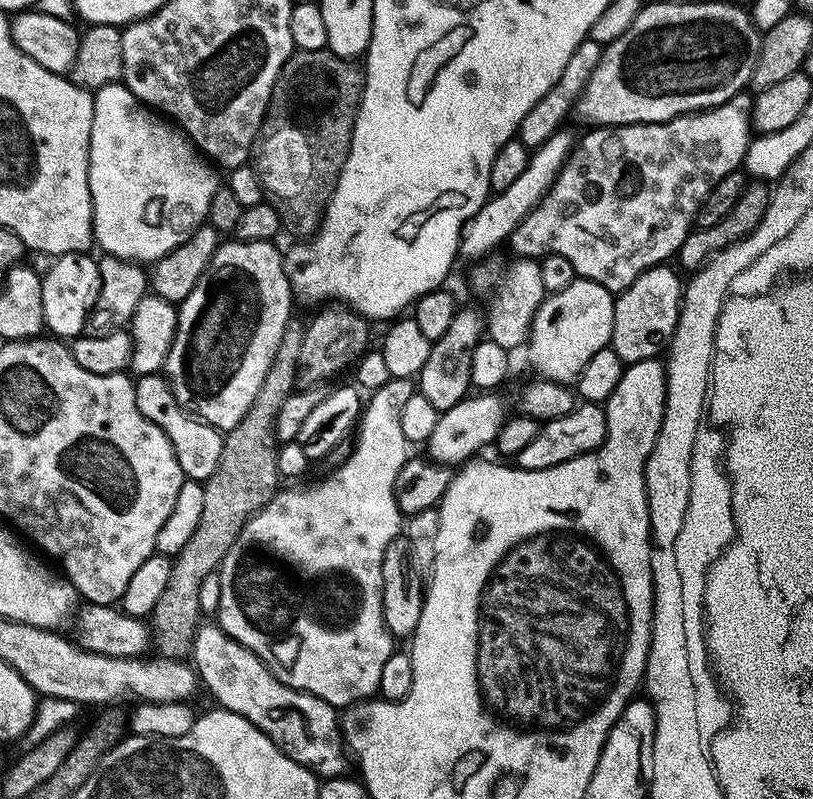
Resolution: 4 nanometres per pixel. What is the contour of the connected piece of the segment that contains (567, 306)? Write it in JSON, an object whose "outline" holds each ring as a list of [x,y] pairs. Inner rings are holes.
{"outline":[[[579,278],[566,290],[553,292],[545,299],[532,323],[530,343],[526,348],[526,352],[532,355],[533,366],[541,372],[539,375],[545,381],[551,381],[556,386],[575,385],[579,381],[582,370],[586,370],[590,358],[594,358],[594,354],[598,354],[612,343],[616,302],[617,297],[613,293],[607,292],[606,289],[594,282]]]}

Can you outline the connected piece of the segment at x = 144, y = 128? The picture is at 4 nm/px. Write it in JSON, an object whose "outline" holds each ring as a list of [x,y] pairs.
{"outline":[[[123,83],[107,84],[105,88],[95,89],[94,95],[90,194],[96,223],[95,243],[104,251],[105,257],[129,260],[141,266],[155,265],[156,261],[166,258],[166,254],[178,250],[178,246],[182,246],[182,242],[190,239],[207,221],[210,202],[214,202],[214,194],[220,191],[222,181],[216,177],[217,169],[201,155],[179,127],[141,104],[140,99]]]}

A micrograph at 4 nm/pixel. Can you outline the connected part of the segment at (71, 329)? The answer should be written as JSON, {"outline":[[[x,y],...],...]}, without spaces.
{"outline":[[[75,252],[59,257],[43,277],[43,314],[45,327],[62,340],[73,340],[87,329],[91,312],[100,301],[102,276],[99,261],[89,253]]]}

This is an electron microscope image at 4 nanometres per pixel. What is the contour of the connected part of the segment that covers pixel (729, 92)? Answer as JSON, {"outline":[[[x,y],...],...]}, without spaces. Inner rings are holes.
{"outline":[[[652,4],[644,6],[634,18],[633,24],[617,41],[604,48],[602,62],[598,62],[598,70],[594,70],[594,78],[586,86],[582,98],[576,103],[575,119],[580,119],[588,126],[603,126],[606,128],[625,128],[631,124],[665,124],[680,116],[693,116],[695,112],[709,112],[730,103],[733,98],[741,95],[751,85],[752,75],[760,61],[760,46],[762,33],[756,28],[753,17],[743,12],[736,4]]]}

